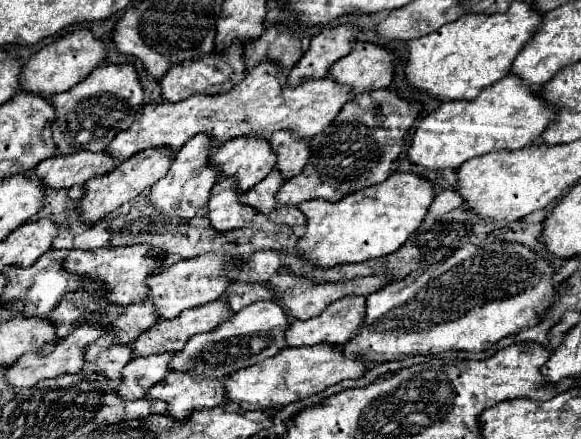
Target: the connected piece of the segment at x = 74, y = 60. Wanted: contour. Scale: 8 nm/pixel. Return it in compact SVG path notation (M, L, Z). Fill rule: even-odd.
M76 30L70 32L52 44L44 46L40 52L36 52L22 68L20 72L20 90L38 94L42 98L48 98L52 94L70 90L76 86L86 74L90 74L94 68L98 68L104 62L104 44L92 36L90 30Z

